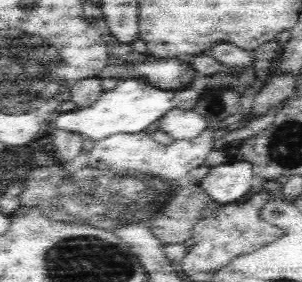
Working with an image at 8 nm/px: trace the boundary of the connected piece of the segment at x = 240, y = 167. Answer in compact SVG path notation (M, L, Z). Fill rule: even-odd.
M230 158L228 162L210 168L200 184L219 204L238 204L251 194L254 176L252 164Z

